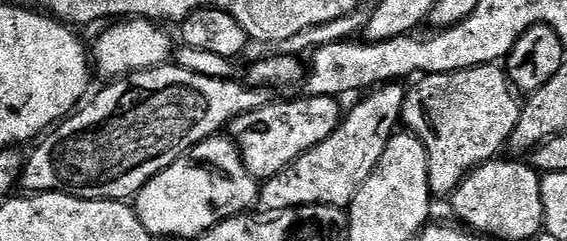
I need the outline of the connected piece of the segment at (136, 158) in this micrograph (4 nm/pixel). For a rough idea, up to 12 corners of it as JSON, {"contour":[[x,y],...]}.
{"contour":[[176,63],[94,92],[26,194],[136,198],[264,88]]}

